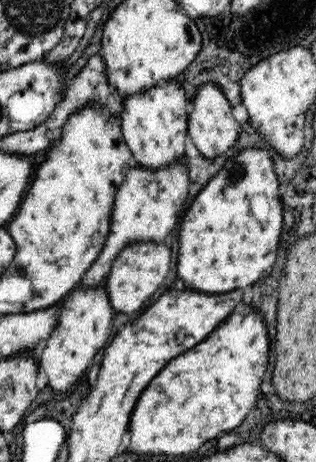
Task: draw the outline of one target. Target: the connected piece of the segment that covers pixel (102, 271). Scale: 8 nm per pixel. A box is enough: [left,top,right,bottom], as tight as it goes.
[75,158,189,289]

